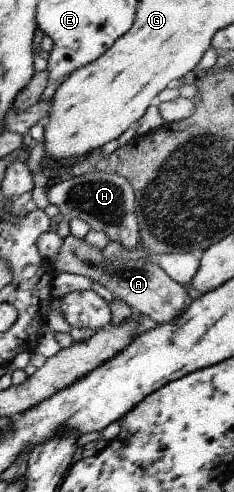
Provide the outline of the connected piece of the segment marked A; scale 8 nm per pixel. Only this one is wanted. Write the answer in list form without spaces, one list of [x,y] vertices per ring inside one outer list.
[[[67,234],[62,241],[63,243],[55,255],[55,263],[50,265],[51,274],[67,272],[89,277],[112,293],[114,299],[125,301],[133,311],[147,315],[151,321],[157,324],[173,321],[192,302],[187,291],[179,283],[169,279],[165,275],[165,270],[150,262],[148,257],[135,260],[117,259],[117,257],[107,259],[107,257],[103,257],[103,253],[97,247],[85,243],[84,238],[77,239],[77,237]]]

